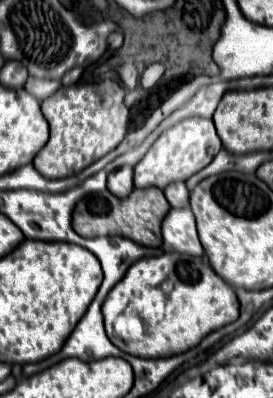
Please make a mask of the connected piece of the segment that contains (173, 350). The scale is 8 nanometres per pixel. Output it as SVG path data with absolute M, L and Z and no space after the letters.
M164 252L160 256L136 260L128 268L126 276L108 292L102 306L104 326L110 342L116 344L122 352L140 358L166 358L166 356L182 354L194 348L206 334L234 322L238 318L238 312L240 312L240 304L234 288L226 284L212 270L208 258L174 254L174 252Z

